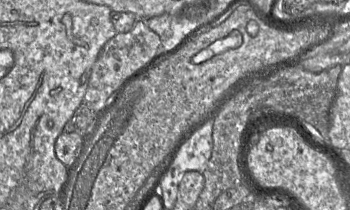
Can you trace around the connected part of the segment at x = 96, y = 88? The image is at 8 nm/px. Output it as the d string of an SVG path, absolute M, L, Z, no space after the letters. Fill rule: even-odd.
M137 19L132 30L126 33L116 33L103 46L92 67L88 87L84 95L84 103L93 111L102 113L123 85L129 83L149 63L166 50L163 48L158 34L147 26L146 21Z

